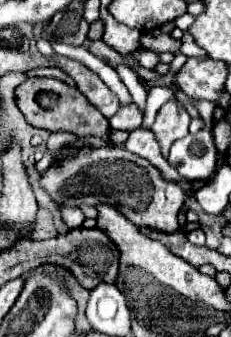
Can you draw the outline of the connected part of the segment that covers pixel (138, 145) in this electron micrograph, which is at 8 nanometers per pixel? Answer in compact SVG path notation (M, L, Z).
M134 129L128 137L128 141L124 143L124 147L128 151L134 151L138 153L140 157L144 157L146 161L150 161L154 167L158 167L166 179L172 179L172 181L178 181L180 175L164 161L162 153L160 153L160 145L158 141L154 139L152 131L144 131L144 129Z

